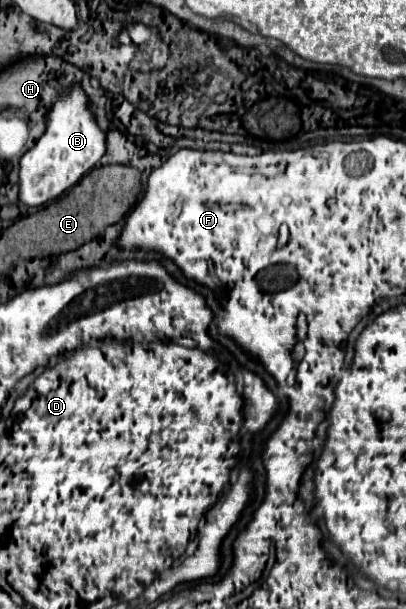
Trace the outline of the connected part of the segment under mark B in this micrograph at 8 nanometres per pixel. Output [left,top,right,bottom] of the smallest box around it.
[18,83,106,207]

